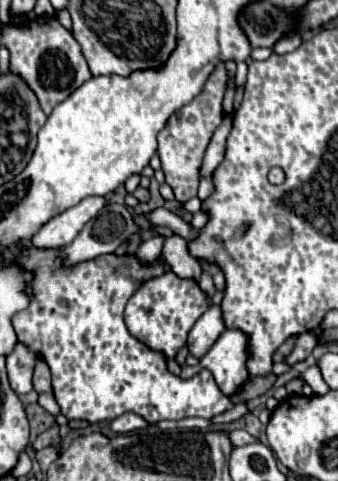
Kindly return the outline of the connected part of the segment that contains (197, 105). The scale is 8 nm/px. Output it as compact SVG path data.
M219 65L213 75L209 77L209 81L205 83L203 91L189 103L185 105L185 109L179 109L165 125L165 129L159 133L159 157L161 157L161 165L163 165L163 173L167 179L167 185L173 189L175 193L175 201L179 203L187 203L191 197L197 195L197 185L199 185L199 169L201 169L201 161L203 161L203 153L207 149L207 143L213 135L213 131L219 127L221 119L223 119L223 109L221 109L221 101L223 101L223 93L225 93L225 67Z

